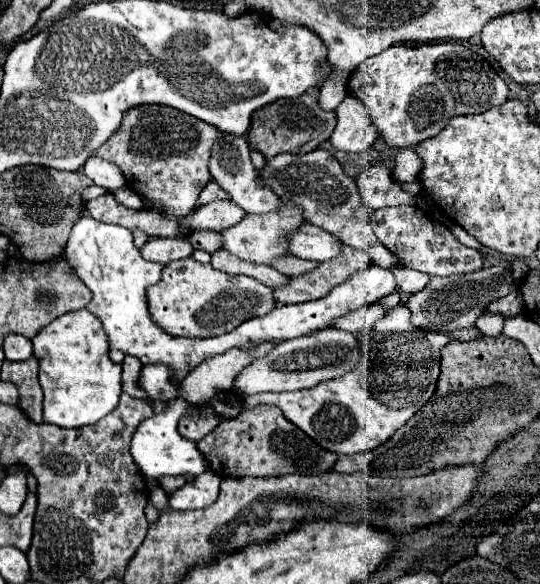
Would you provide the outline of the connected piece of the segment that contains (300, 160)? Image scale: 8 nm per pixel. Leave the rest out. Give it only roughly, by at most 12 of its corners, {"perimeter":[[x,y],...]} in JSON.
{"perimeter":[[327,150],[277,154],[259,176],[305,220],[397,264],[355,180]]}

